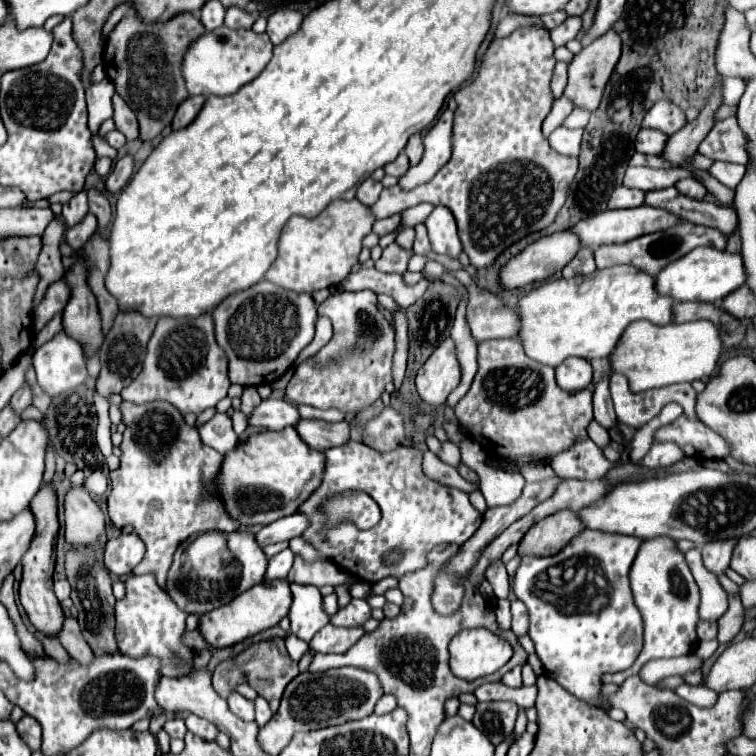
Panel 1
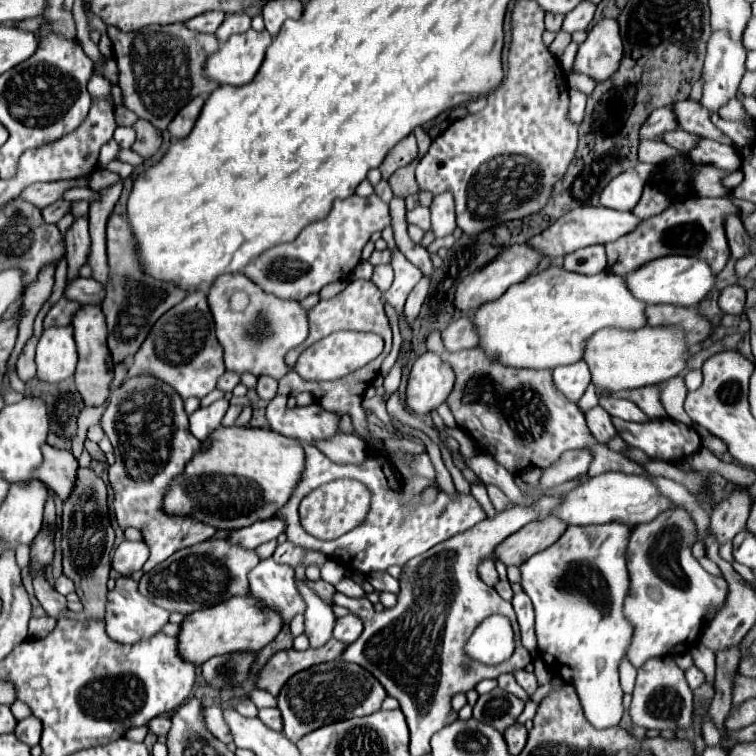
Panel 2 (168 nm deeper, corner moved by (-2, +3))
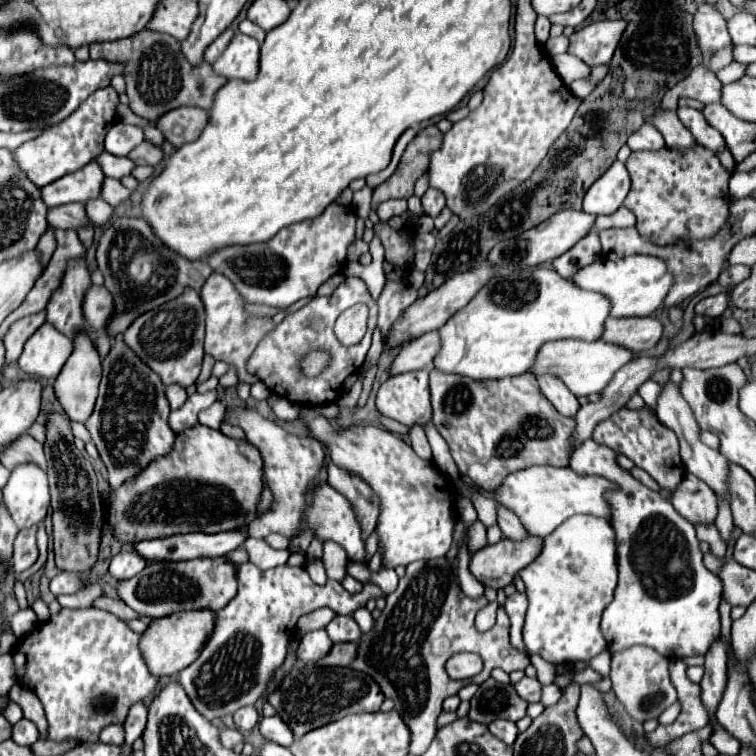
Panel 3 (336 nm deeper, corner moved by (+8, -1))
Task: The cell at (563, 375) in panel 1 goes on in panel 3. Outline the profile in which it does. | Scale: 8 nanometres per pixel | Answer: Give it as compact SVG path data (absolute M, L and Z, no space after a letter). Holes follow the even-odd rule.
M538 375L538 385L542 389L542 393L546 395L546 399L556 407L558 413L562 413L564 417L574 417L576 409L580 407L576 395L562 383L562 379L558 379L556 375Z

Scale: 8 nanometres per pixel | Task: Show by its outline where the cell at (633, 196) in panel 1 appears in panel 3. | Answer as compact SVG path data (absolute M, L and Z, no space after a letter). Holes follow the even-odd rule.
M616 161L604 177L600 177L584 197L584 211L592 215L610 215L626 199L630 191L630 175L624 163Z

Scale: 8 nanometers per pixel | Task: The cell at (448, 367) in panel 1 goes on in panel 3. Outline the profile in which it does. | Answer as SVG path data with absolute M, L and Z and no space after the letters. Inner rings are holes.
M428 369L400 373L384 381L376 395L376 407L382 415L408 427L428 423L432 417Z

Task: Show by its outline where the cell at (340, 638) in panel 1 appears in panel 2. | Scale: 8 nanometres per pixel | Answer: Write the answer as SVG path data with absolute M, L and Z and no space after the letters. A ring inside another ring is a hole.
M346 615L336 619L336 627L334 627L334 639L342 641L342 643L354 643L360 633L362 633L362 621L356 615Z

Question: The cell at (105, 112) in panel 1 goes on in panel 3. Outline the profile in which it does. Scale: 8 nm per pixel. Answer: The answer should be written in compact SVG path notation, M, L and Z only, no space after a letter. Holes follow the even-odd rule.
M108 151L100 153L96 157L96 163L100 165L100 169L106 177L114 177L114 179L120 179L122 175L128 175L134 167L134 163L128 157L116 157L116 155L110 155Z

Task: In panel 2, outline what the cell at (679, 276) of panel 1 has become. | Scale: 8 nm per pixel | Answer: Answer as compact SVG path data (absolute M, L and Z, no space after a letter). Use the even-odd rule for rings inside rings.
M670 255L670 257L660 257L658 261L648 261L646 265L642 265L642 269L636 269L636 273L622 275L622 279L626 281L626 287L630 289L630 293L634 293L634 297L638 297L638 301L646 305L670 303L670 305L692 307L700 303L706 297L706 293L710 293L716 281L716 275L708 267L708 263L698 257Z

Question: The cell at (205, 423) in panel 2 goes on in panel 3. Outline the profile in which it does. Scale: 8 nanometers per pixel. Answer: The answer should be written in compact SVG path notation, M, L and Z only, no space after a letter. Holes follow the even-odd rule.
M208 391L208 393L194 393L192 397L188 397L188 401L170 413L170 427L176 435L184 433L186 429L192 429L198 423L198 413L202 409L208 409L212 403L216 401L216 391Z

